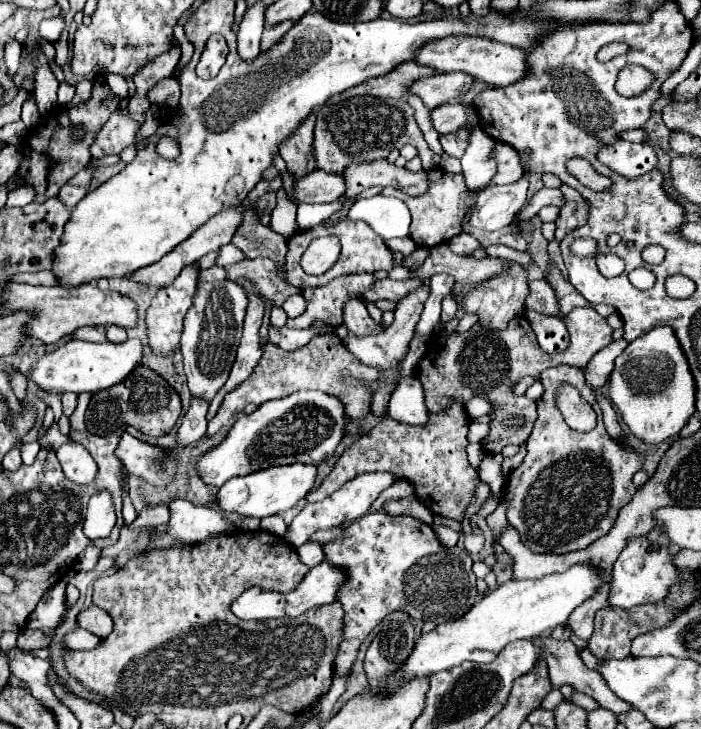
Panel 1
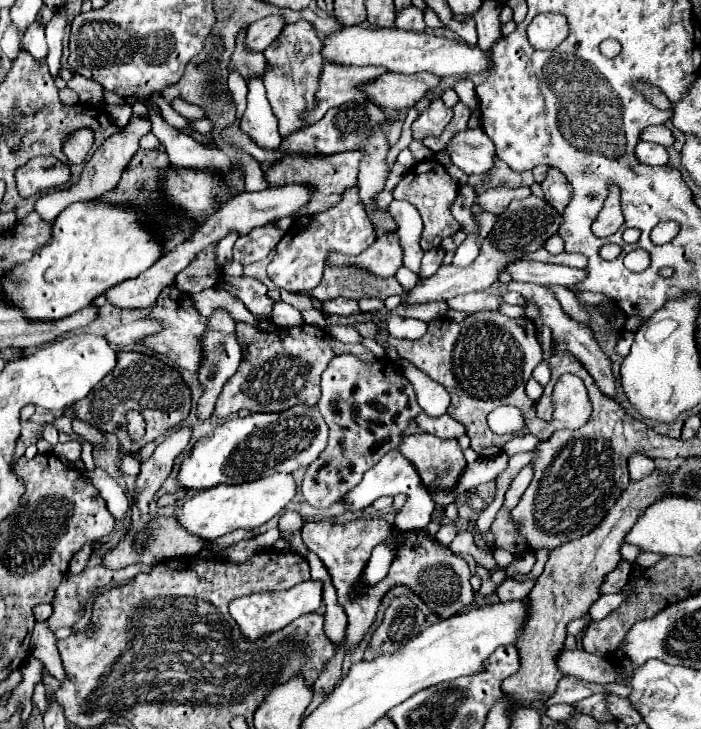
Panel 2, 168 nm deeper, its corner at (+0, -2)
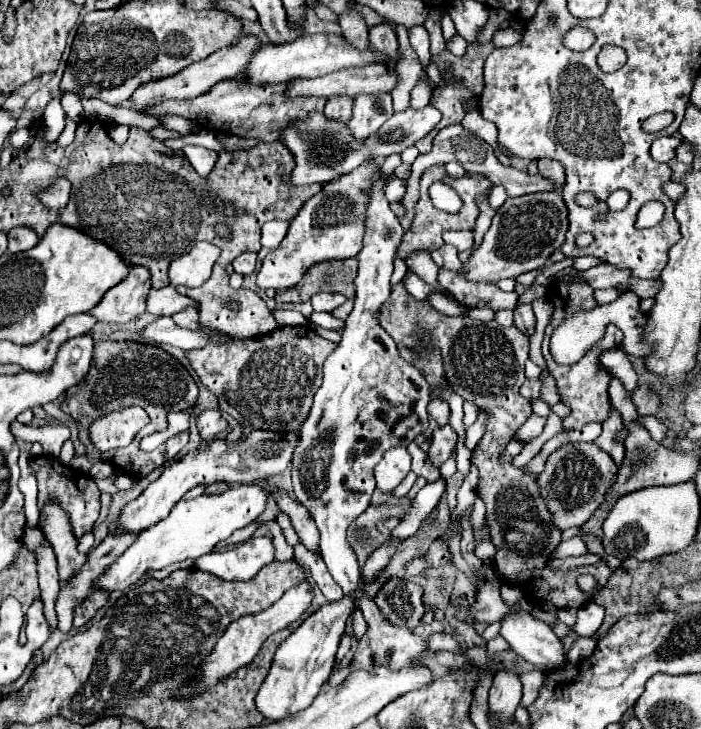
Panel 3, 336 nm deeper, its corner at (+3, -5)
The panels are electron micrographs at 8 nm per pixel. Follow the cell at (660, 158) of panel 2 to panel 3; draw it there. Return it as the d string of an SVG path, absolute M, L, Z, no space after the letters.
M657 137L651 145L651 157L657 163L667 163L669 159L675 157L675 149L681 145L681 139L677 137Z

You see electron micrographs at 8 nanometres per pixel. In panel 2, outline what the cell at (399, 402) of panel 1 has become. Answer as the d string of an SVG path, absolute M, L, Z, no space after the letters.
M420 412L414 422L420 426L420 430L424 430L428 434L434 434L442 440L460 438L460 436L466 434L466 426L463 426L458 420L454 420L448 414L440 416L440 418L430 418L426 412Z

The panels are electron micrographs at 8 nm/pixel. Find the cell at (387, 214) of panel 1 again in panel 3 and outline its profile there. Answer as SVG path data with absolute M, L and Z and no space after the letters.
M391 179L387 185L385 185L385 195L389 201L401 201L403 193L405 193L405 187L407 187L407 181L405 179Z

